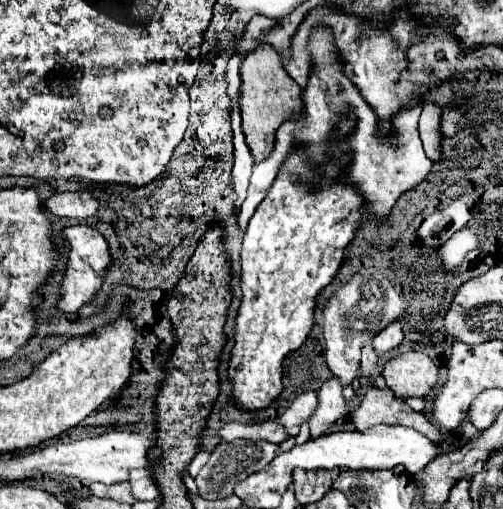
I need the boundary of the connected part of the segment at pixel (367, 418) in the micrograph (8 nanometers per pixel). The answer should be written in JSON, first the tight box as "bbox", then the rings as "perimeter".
{"bbox":[350,385,444,445],"perimeter":[[[370,385],[364,391],[360,405],[350,415],[350,419],[352,419],[356,431],[364,431],[378,423],[404,425],[404,427],[416,429],[418,433],[426,435],[430,441],[434,441],[438,445],[444,443],[444,435],[428,421],[428,417],[424,413],[410,409],[404,403],[404,399],[396,397],[390,389],[380,389],[376,385]]]}

